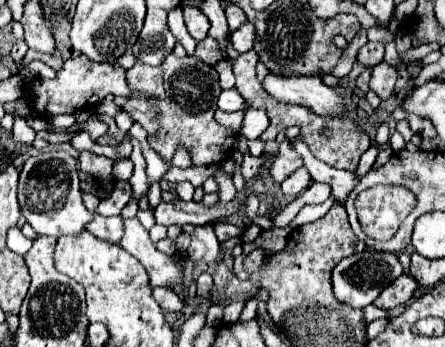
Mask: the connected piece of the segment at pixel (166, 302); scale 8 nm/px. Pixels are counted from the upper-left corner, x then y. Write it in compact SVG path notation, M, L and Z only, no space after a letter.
M157 287L152 290L152 295L164 311L180 311L185 305L184 299L180 298L171 289Z

